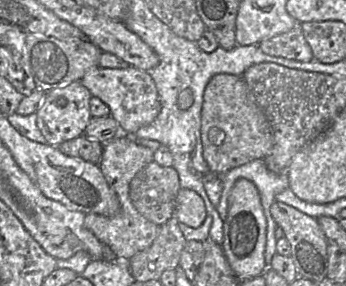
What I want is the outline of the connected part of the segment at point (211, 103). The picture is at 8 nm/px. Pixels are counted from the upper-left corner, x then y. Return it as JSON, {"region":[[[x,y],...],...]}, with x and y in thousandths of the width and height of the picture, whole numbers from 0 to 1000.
{"region":[[[624,259],[601,287],[581,385],[587,552],[607,605],[645,612],[737,556],[760,556],[786,521],[780,434],[697,266]]]}

